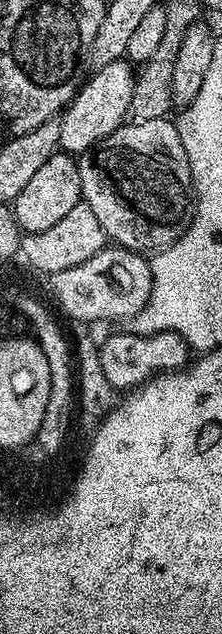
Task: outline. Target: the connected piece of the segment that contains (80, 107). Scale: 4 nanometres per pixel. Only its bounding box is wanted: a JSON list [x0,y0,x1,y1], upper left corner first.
[59,60,136,156]

